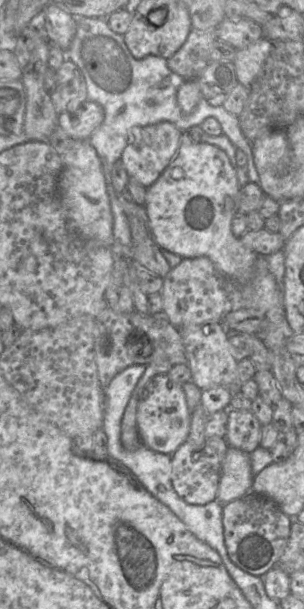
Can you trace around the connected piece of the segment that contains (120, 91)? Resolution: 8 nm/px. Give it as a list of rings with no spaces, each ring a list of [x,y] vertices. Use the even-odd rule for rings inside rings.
[[[73,16],[77,22],[77,30],[67,51],[67,58],[83,73],[87,84],[87,100],[100,104],[105,112],[103,123],[91,134],[89,142],[97,151],[106,180],[114,221],[115,255],[119,253],[130,255],[133,241],[129,217],[125,214],[113,187],[111,170],[114,163],[121,159],[124,149],[137,130],[144,126],[168,121],[184,132],[192,126],[201,125],[207,117],[215,117],[220,122],[223,133],[235,147],[246,153],[249,180],[260,183],[260,176],[254,163],[252,143],[242,133],[238,116],[228,112],[223,105],[210,105],[204,97],[191,114],[184,115],[177,103],[177,90],[185,79],[170,70],[167,59],[148,55],[137,60],[129,51],[124,36],[112,31],[105,18]]]

